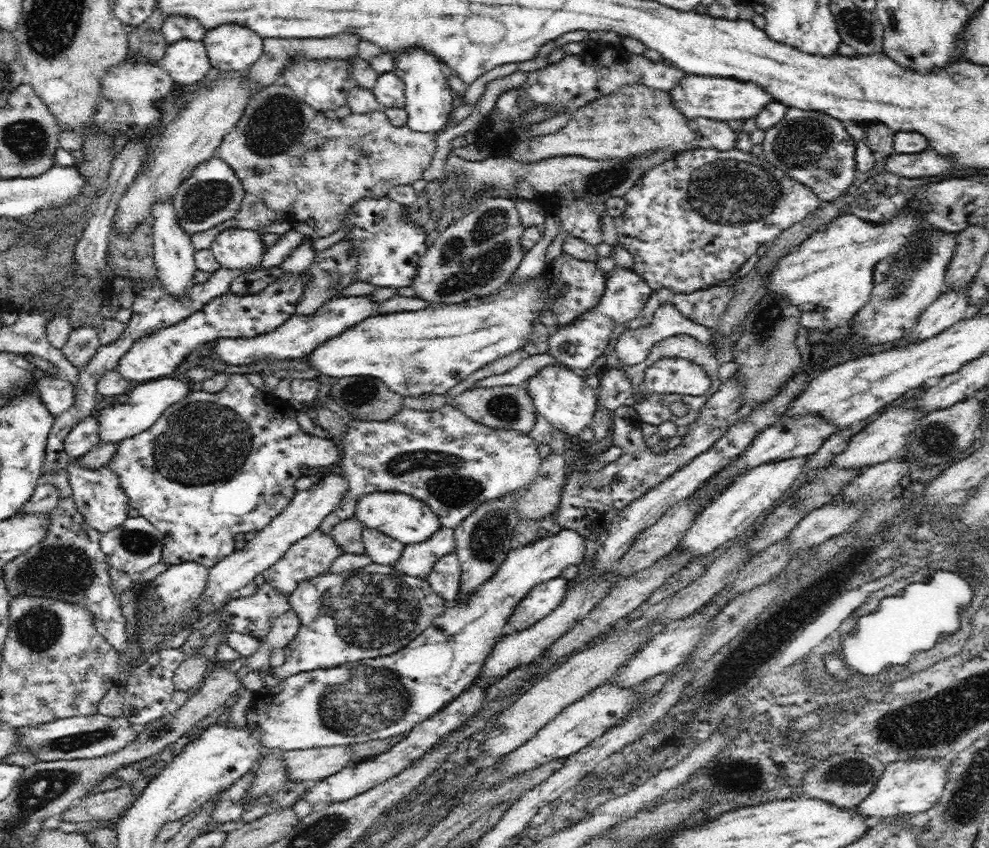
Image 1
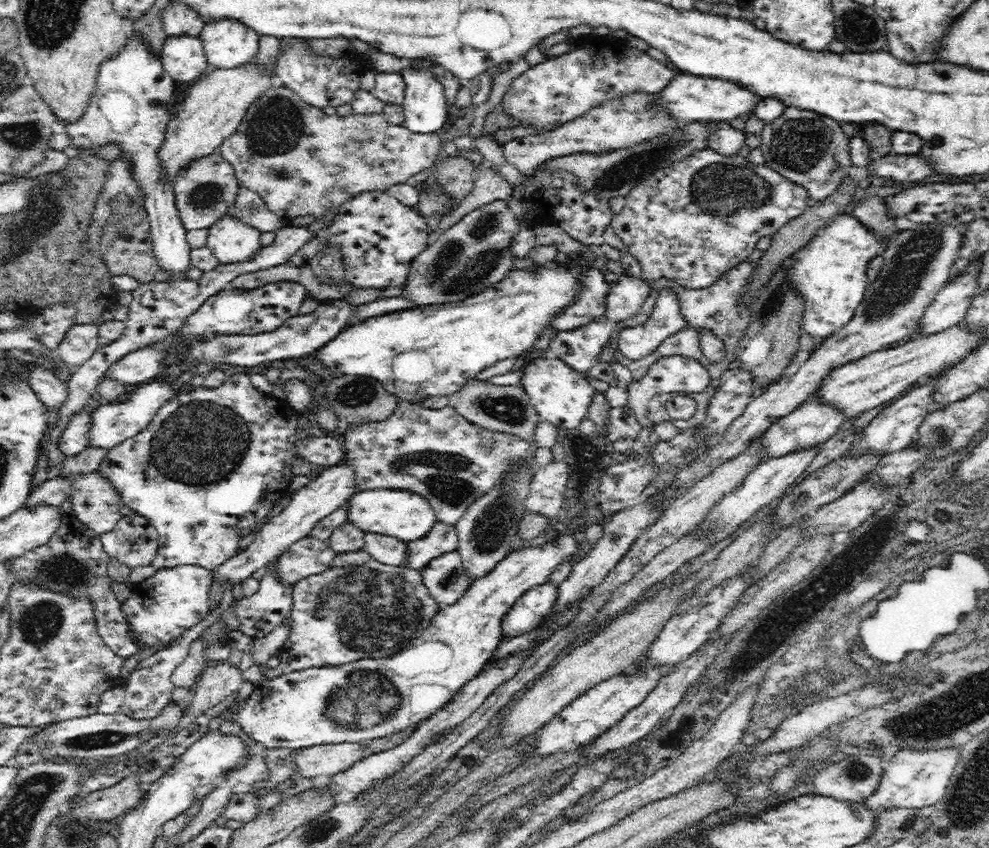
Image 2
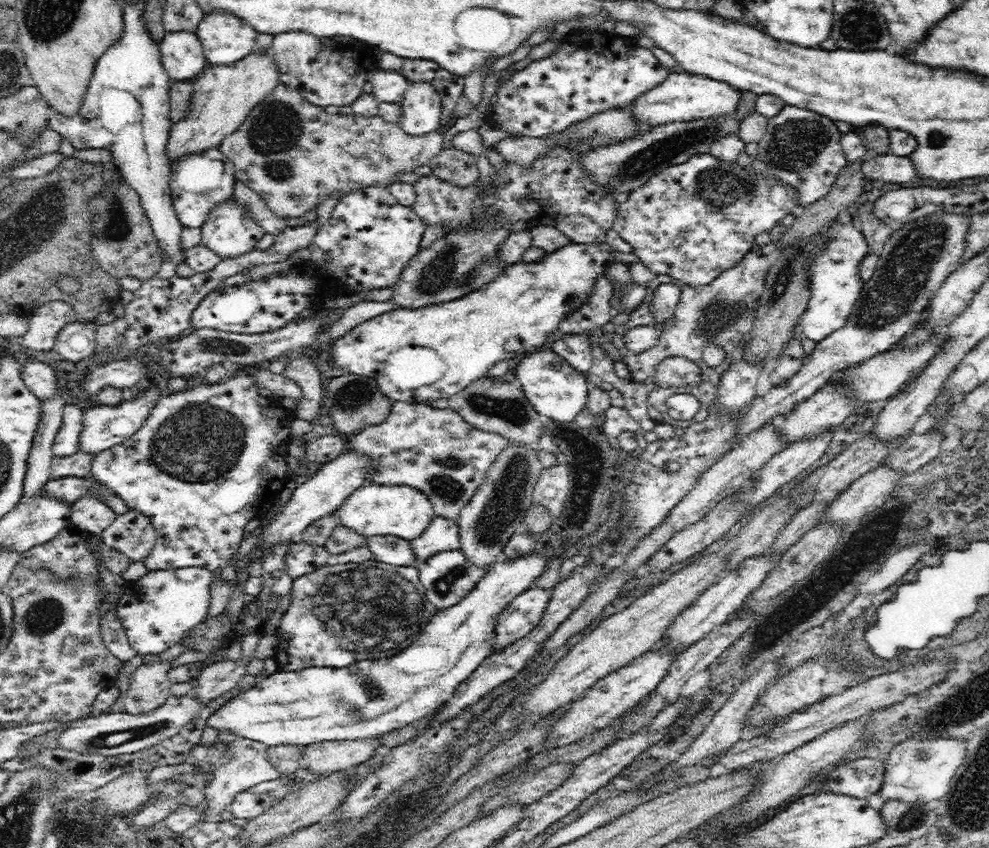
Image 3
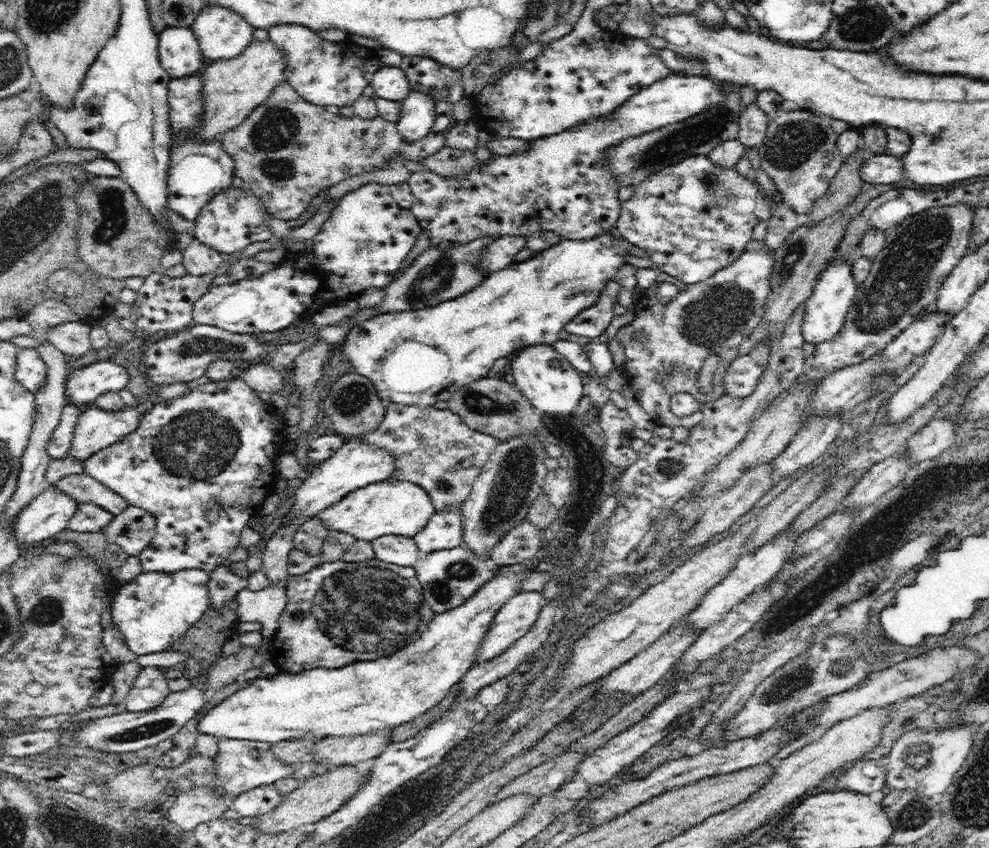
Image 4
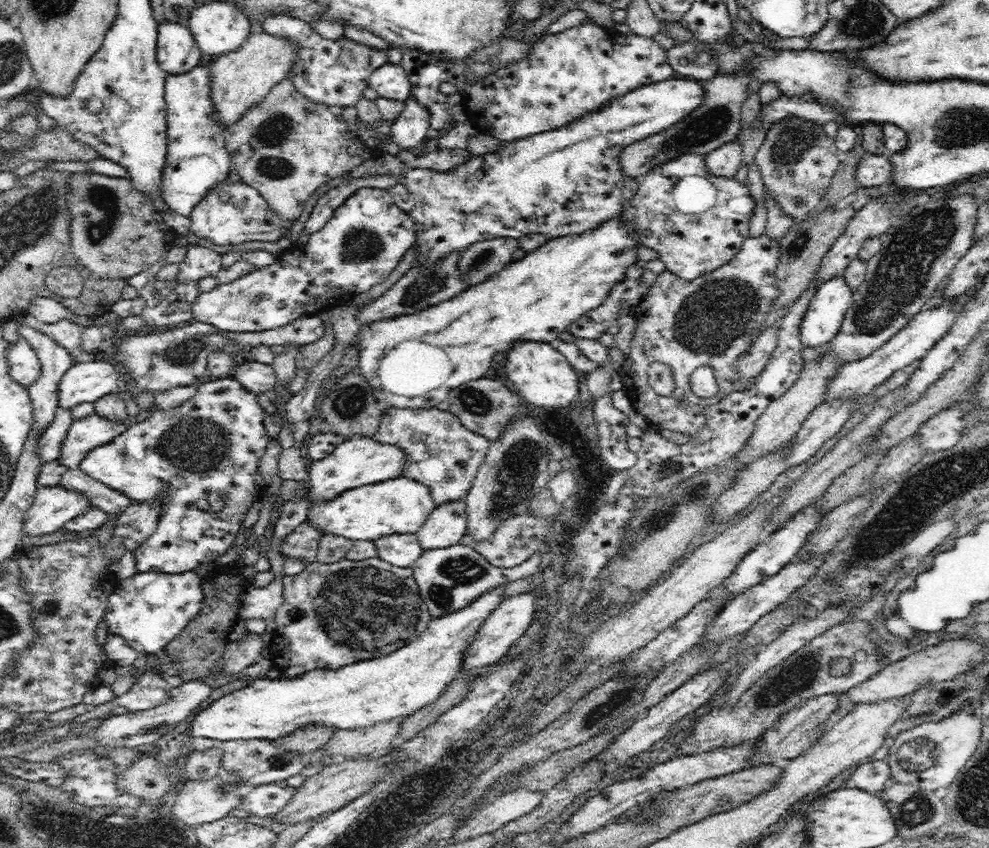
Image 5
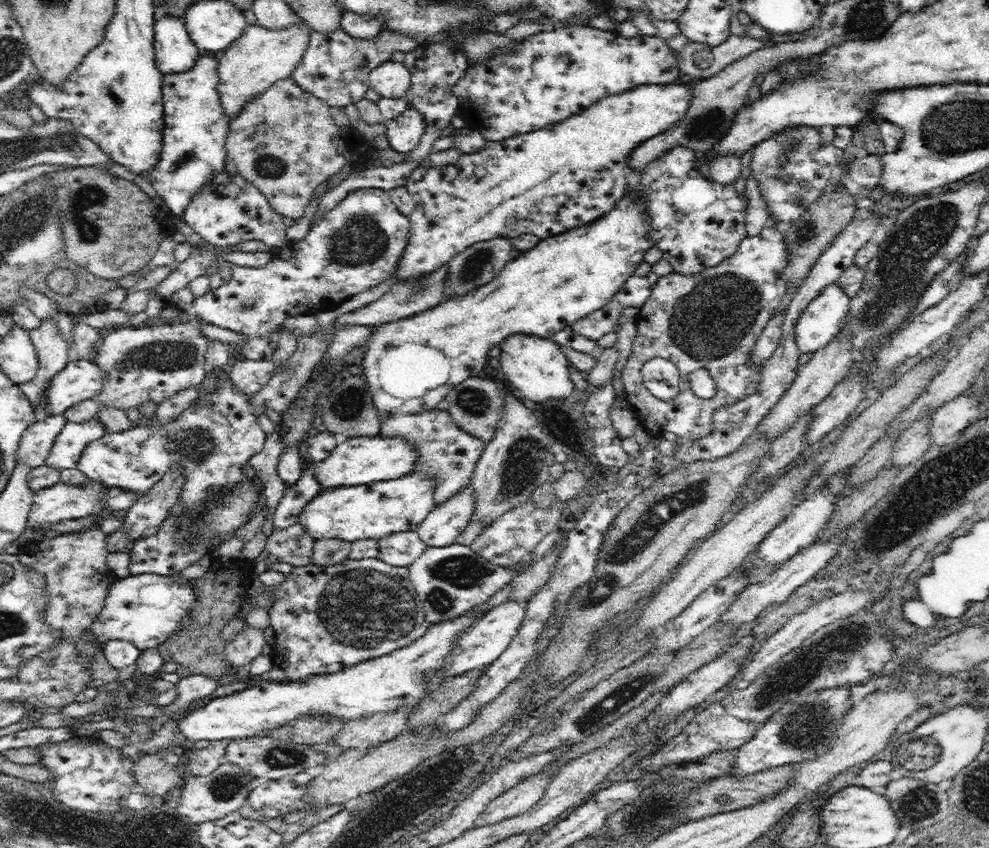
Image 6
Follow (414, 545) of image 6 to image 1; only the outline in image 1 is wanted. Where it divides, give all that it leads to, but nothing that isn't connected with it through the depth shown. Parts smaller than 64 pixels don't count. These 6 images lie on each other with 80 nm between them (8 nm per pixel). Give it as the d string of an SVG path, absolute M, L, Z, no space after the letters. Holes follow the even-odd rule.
M363 527L362 536L365 552L371 562L394 565L401 557L405 544L378 530Z

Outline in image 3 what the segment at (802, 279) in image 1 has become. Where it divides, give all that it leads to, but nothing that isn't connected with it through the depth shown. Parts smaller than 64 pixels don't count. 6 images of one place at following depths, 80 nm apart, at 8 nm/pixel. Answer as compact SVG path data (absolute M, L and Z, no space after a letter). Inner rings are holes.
M836 220L826 233L830 239L828 246L818 252L818 256L810 258L810 298L800 320L804 336L816 343L840 330L850 318L851 308L862 292L860 262L869 255L864 233L854 226L854 222Z

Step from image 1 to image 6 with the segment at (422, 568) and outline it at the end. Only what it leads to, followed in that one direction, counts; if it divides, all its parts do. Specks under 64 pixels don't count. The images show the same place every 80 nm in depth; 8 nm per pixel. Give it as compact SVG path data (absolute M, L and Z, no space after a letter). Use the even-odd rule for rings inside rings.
M468 484L466 488L459 489L458 492L454 493L454 496L450 496L446 502L437 504L428 514L428 517L418 526L416 532L427 547L450 546L450 544L456 543L456 538L464 532L466 526L472 521L474 507L474 489L471 484Z

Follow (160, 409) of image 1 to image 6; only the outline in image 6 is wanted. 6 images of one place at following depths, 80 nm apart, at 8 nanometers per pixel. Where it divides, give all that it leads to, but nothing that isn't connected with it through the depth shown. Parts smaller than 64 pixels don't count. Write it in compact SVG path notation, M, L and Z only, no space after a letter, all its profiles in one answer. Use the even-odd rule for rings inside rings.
M90 420L84 424L67 422L56 436L46 466L58 470L76 467L86 446L91 441L99 440L106 433L104 426L97 420Z

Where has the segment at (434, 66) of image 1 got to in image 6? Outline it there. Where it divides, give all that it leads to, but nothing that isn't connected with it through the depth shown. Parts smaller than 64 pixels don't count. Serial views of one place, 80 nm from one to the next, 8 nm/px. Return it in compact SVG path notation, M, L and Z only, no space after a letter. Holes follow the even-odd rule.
M409 106L400 116L385 122L385 126L386 138L391 148L401 153L409 153L418 146L426 121L418 109Z

